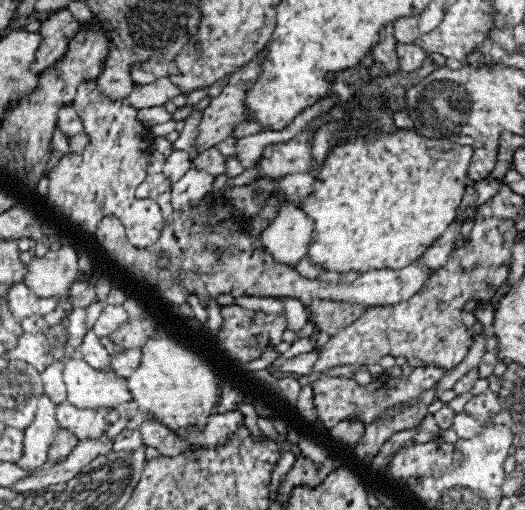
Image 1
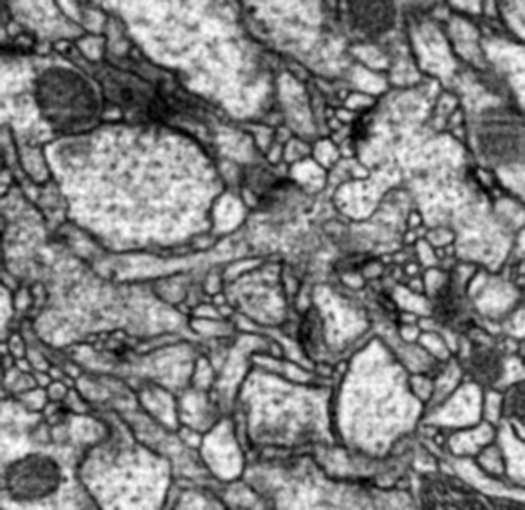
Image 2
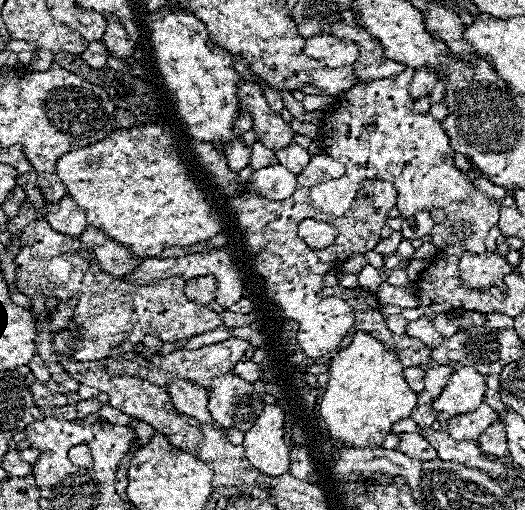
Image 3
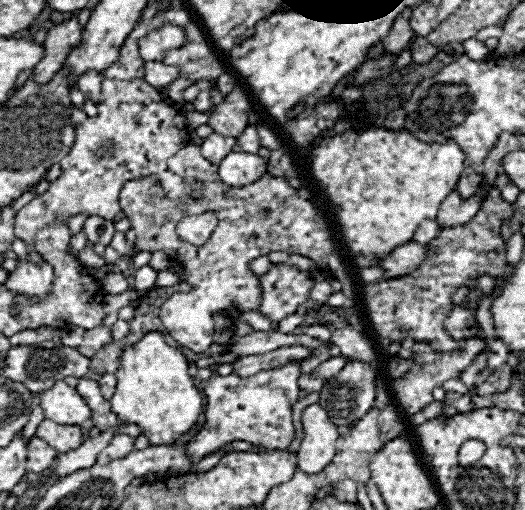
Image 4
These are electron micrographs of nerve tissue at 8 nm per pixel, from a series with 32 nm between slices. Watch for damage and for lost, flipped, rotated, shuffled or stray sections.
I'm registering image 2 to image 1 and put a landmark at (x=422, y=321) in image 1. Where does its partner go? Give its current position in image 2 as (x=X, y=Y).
(x=85, y=301)

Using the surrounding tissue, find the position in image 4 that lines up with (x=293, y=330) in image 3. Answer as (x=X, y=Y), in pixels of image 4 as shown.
(x=218, y=319)

